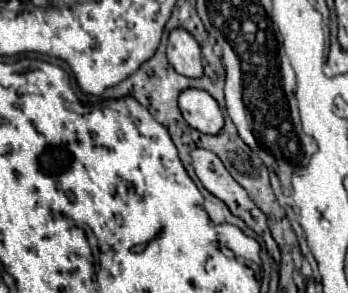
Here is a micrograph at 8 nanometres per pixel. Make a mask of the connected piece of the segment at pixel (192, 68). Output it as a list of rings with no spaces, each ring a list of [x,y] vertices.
[[[182,27],[170,31],[168,37],[168,61],[172,67],[186,77],[200,77],[202,63],[200,63],[200,45],[198,41]]]

